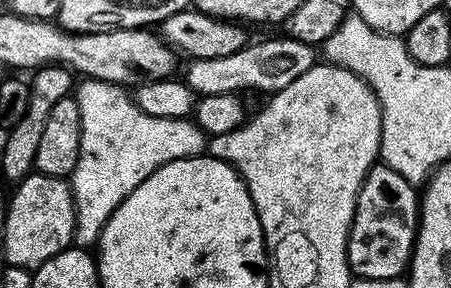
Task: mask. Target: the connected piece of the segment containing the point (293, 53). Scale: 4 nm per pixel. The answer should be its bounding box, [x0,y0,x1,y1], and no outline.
[184,36,318,96]

